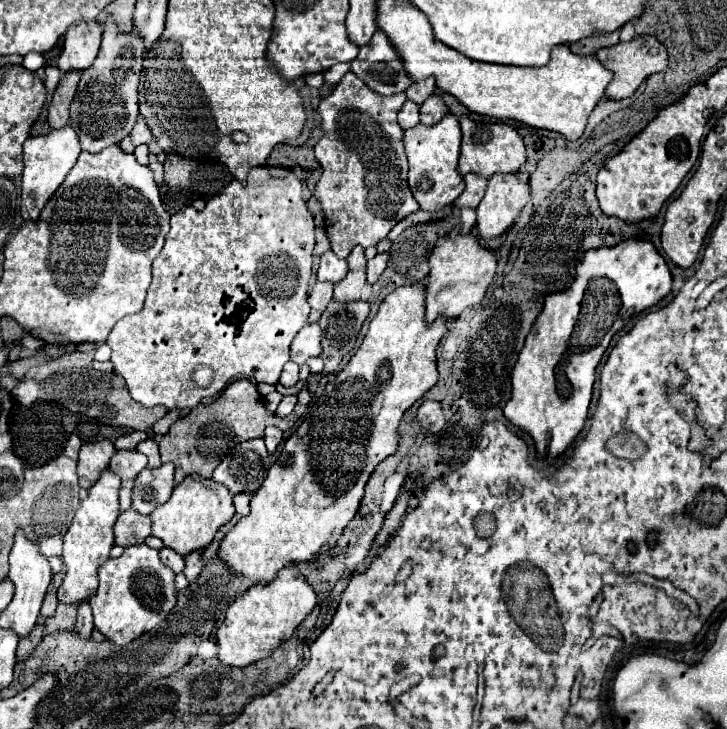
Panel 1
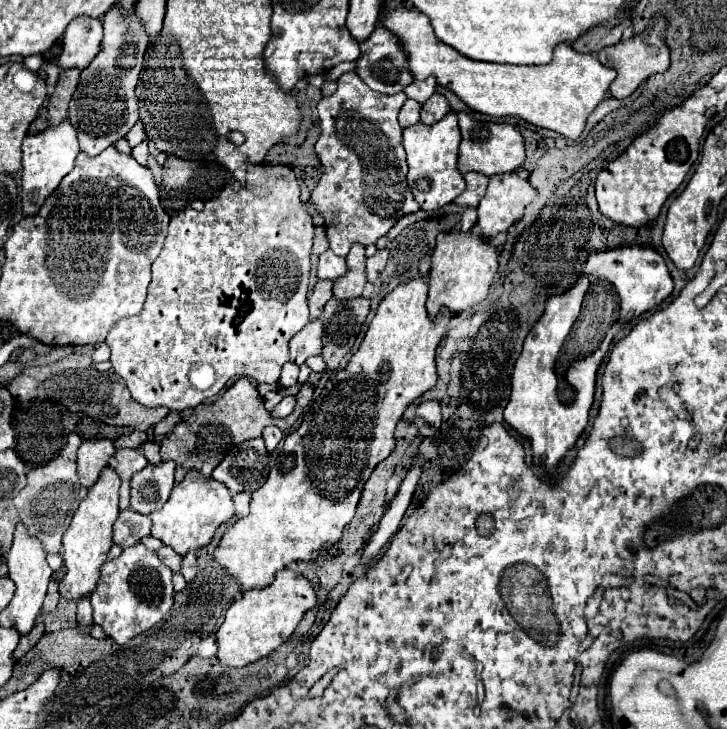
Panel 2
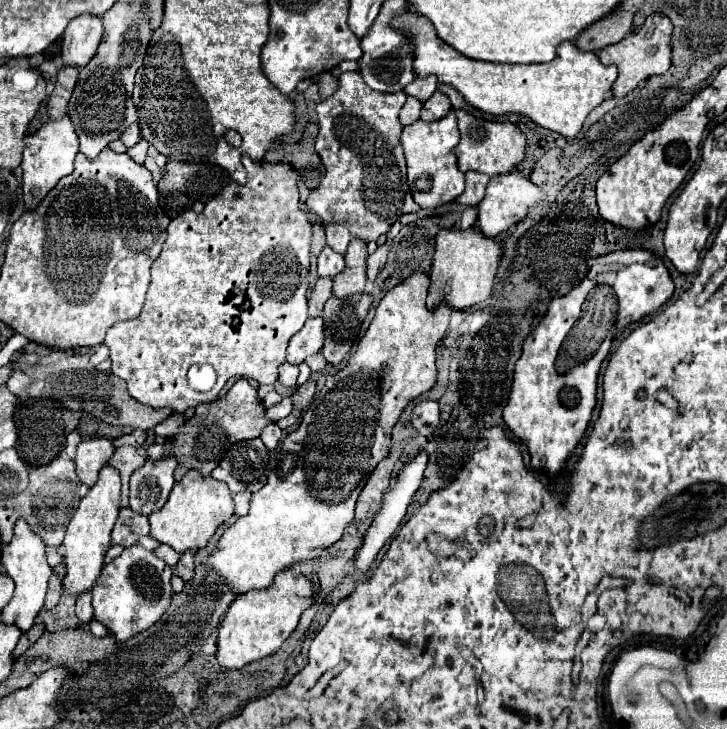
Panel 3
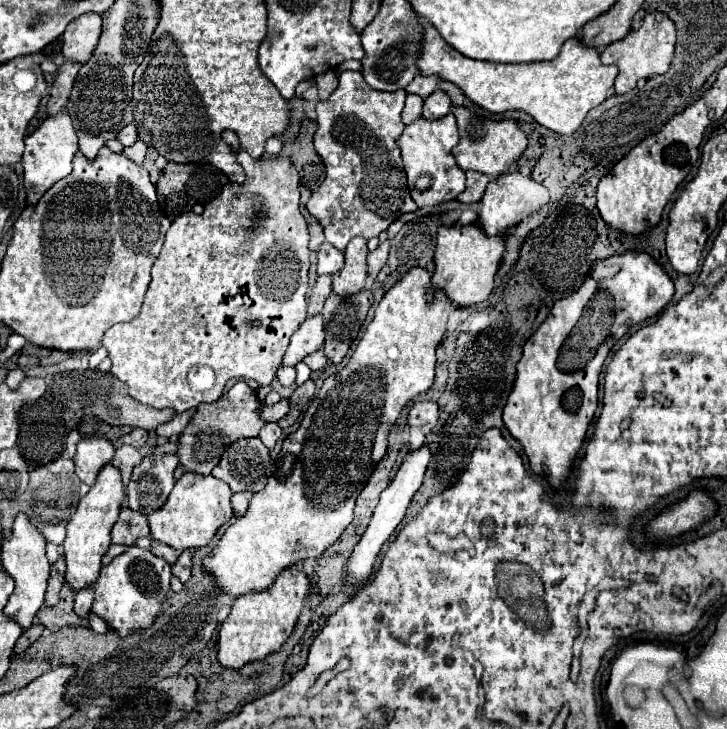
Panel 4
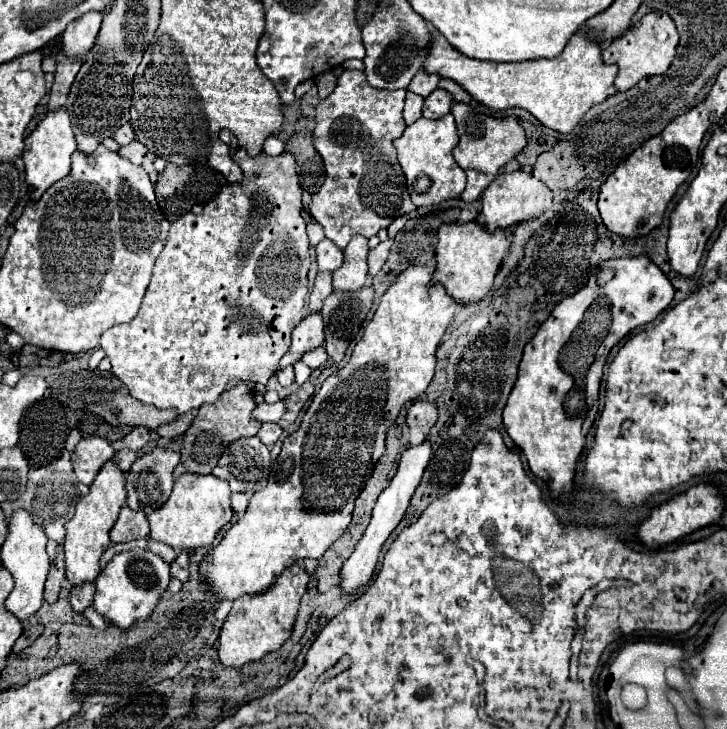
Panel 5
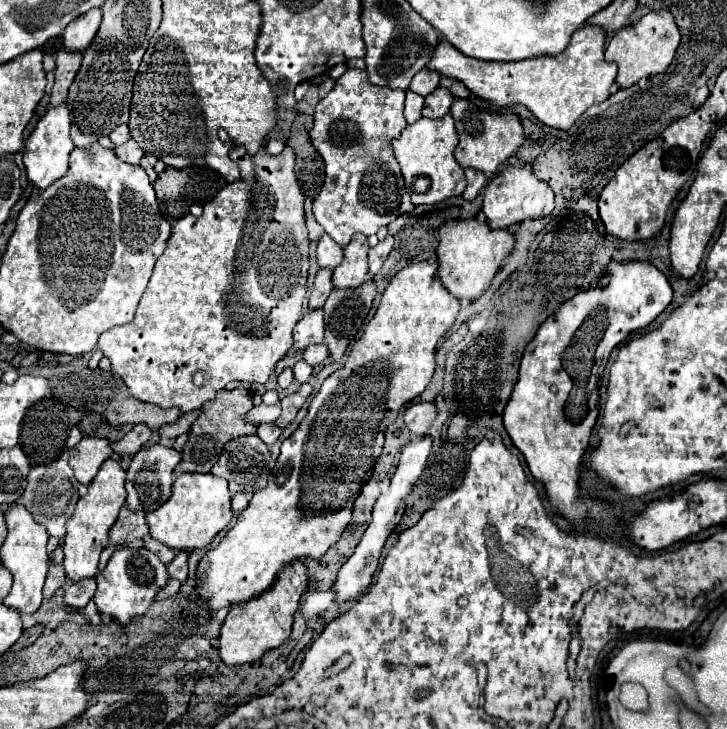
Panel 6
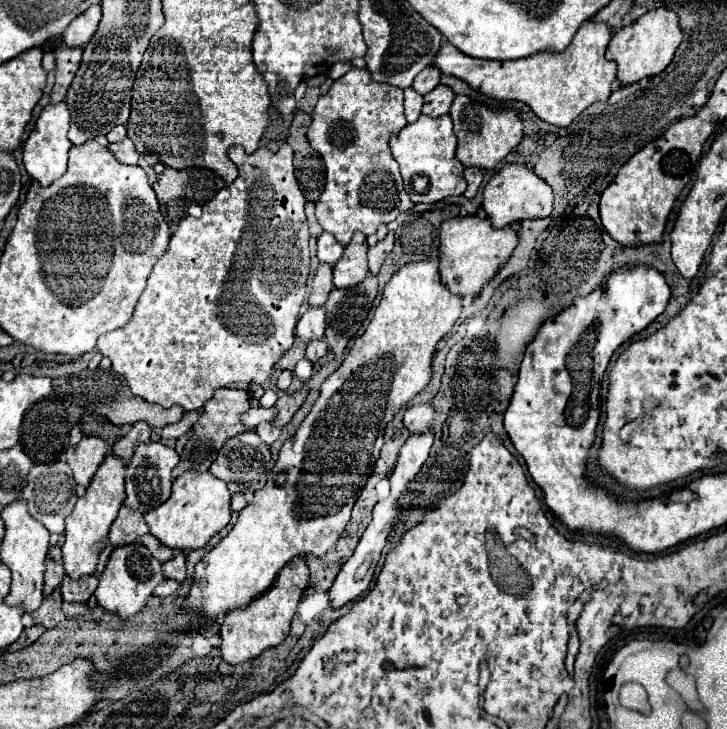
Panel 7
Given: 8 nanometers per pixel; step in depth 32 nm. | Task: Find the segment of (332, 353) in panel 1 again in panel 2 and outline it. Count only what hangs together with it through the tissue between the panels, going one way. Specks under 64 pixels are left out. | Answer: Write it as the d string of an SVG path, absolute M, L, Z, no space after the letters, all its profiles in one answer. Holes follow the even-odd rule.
M332 298L326 304L320 320L324 326L322 358L328 370L338 370L342 358L348 352L352 352L356 336L368 312L370 312L368 298L356 298L356 300L344 300L344 302Z

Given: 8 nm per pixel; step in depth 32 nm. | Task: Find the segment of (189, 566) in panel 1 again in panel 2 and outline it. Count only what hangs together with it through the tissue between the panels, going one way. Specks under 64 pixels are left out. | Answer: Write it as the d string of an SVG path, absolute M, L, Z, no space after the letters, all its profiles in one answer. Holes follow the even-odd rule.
M192 550L192 552L188 552L188 556L184 556L184 560L182 560L182 570L180 570L180 574L186 578L186 582L194 580L194 576L198 574L198 562L196 562L196 558L198 558L198 552Z

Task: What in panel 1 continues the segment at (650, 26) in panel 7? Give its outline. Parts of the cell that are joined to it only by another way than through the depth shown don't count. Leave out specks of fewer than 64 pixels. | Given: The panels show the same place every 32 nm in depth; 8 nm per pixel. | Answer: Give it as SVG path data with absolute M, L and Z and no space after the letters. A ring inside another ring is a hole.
M642 36L642 38L634 38L630 42L618 42L616 46L610 46L610 48L600 48L600 52L596 52L596 58L602 62L604 68L608 68L614 74L612 82L606 88L606 96L610 100L624 100L624 98L632 96L636 92L636 88L650 74L662 72L668 66L666 48L654 36Z

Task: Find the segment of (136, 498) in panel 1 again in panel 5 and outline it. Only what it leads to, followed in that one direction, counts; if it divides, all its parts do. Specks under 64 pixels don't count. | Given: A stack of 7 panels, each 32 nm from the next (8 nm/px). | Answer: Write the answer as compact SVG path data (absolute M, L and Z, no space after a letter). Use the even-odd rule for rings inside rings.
M156 448L154 452L140 456L134 462L126 482L128 508L140 510L144 514L158 510L172 492L172 472L178 462L180 454L164 448Z

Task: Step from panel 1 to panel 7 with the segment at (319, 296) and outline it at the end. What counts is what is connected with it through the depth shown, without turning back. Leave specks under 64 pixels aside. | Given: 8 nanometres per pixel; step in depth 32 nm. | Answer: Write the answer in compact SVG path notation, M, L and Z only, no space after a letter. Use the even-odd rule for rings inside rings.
M320 264L314 282L312 282L312 292L308 296L308 304L310 306L324 306L330 290L334 288L332 284L332 268L328 268L328 264Z

